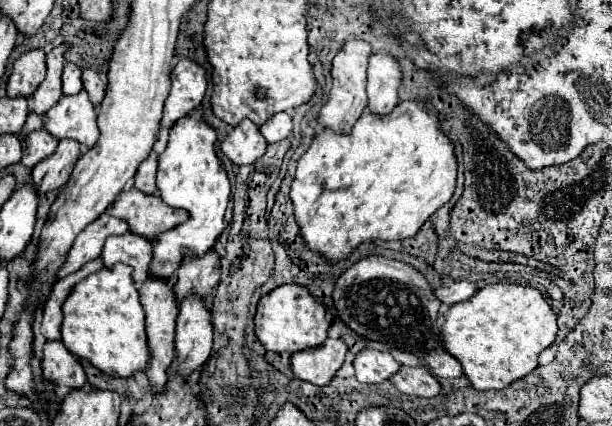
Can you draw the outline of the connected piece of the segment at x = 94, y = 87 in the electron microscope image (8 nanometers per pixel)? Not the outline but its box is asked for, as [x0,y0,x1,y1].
[82,69,106,105]

